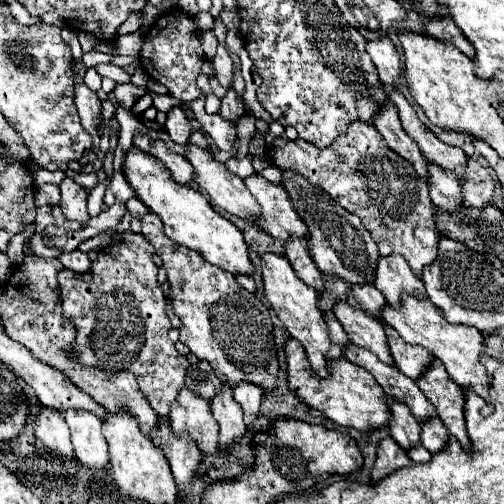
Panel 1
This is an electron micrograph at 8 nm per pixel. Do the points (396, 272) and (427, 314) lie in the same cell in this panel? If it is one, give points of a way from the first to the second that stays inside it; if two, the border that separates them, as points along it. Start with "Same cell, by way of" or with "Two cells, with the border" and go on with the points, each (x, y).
Two cells, with the border (387, 305), (400, 308), (402, 296), (404, 294), (410, 294), (410, 296), (418, 297), (418, 300), (428, 299)

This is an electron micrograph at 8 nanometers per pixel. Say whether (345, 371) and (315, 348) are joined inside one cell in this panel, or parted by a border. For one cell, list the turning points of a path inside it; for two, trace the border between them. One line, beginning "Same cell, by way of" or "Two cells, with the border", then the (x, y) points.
Two cells, with the border (291, 339), (298, 340), (305, 348), (310, 366), (320, 378), (330, 377), (329, 363)

